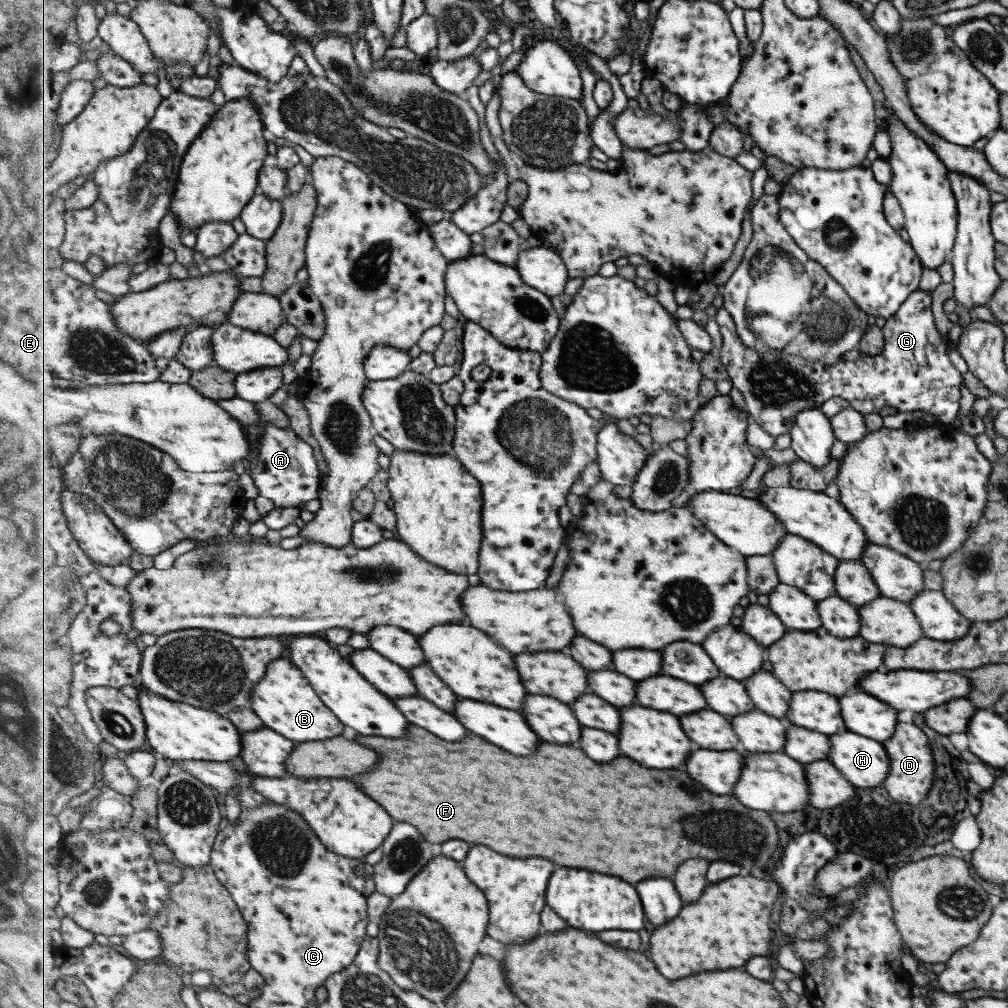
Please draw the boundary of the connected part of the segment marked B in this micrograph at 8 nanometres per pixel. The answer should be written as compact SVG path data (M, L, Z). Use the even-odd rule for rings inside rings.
M279 658L268 664L265 680L253 690L251 708L263 719L265 727L297 744L335 738L345 730L345 723L321 700L304 671L291 658Z

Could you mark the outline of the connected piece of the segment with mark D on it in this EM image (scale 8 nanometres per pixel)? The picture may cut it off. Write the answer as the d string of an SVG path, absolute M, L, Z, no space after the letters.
M896 722L892 737L882 742L885 755L889 759L888 771L883 779L882 786L887 794L905 804L919 804L927 790L931 786L933 778L933 757L931 757L931 747L929 747L926 736L913 723Z

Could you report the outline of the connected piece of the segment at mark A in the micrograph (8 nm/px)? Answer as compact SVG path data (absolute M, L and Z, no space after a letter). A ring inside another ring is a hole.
M268 423L252 451L255 452L255 458L251 461L250 475L259 495L275 502L278 508L299 509L304 502L320 496L319 489L321 490L323 480L317 458L313 454L313 448L301 440L293 428L277 428L275 424Z

